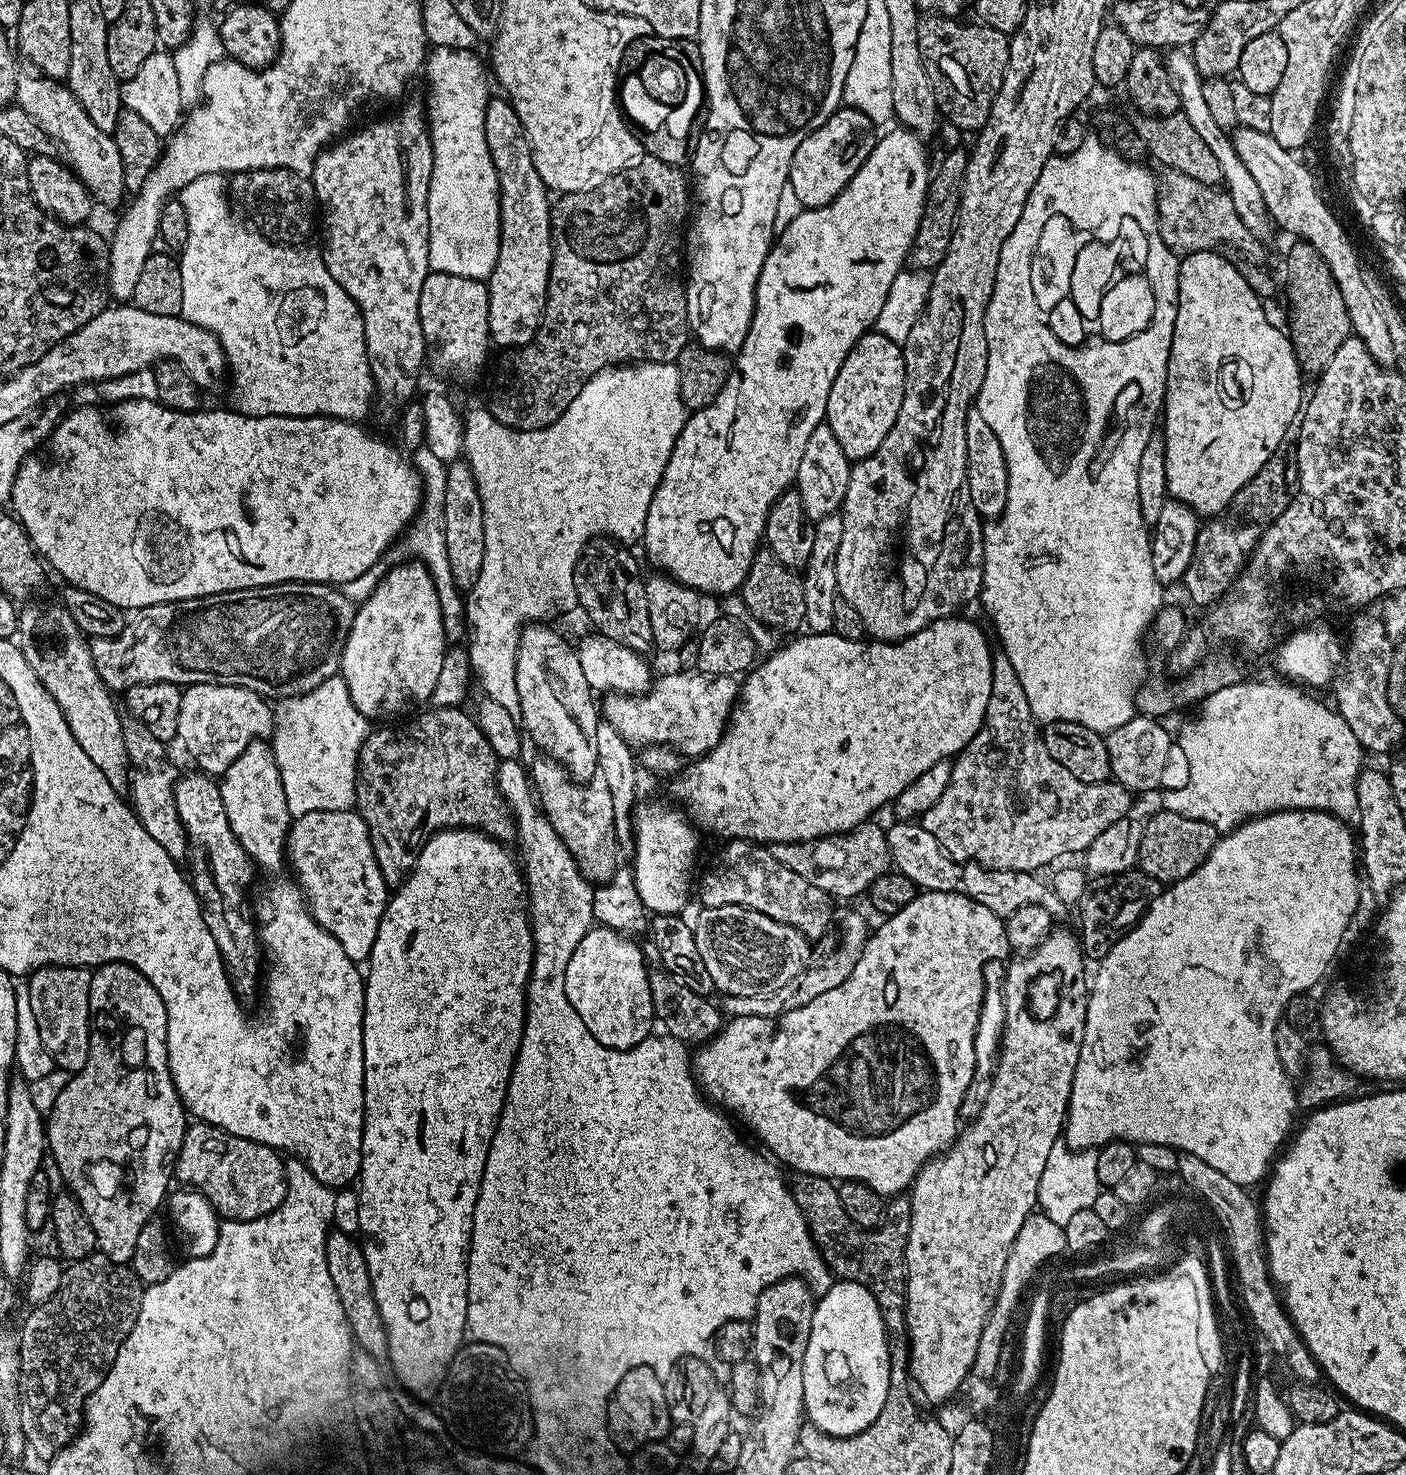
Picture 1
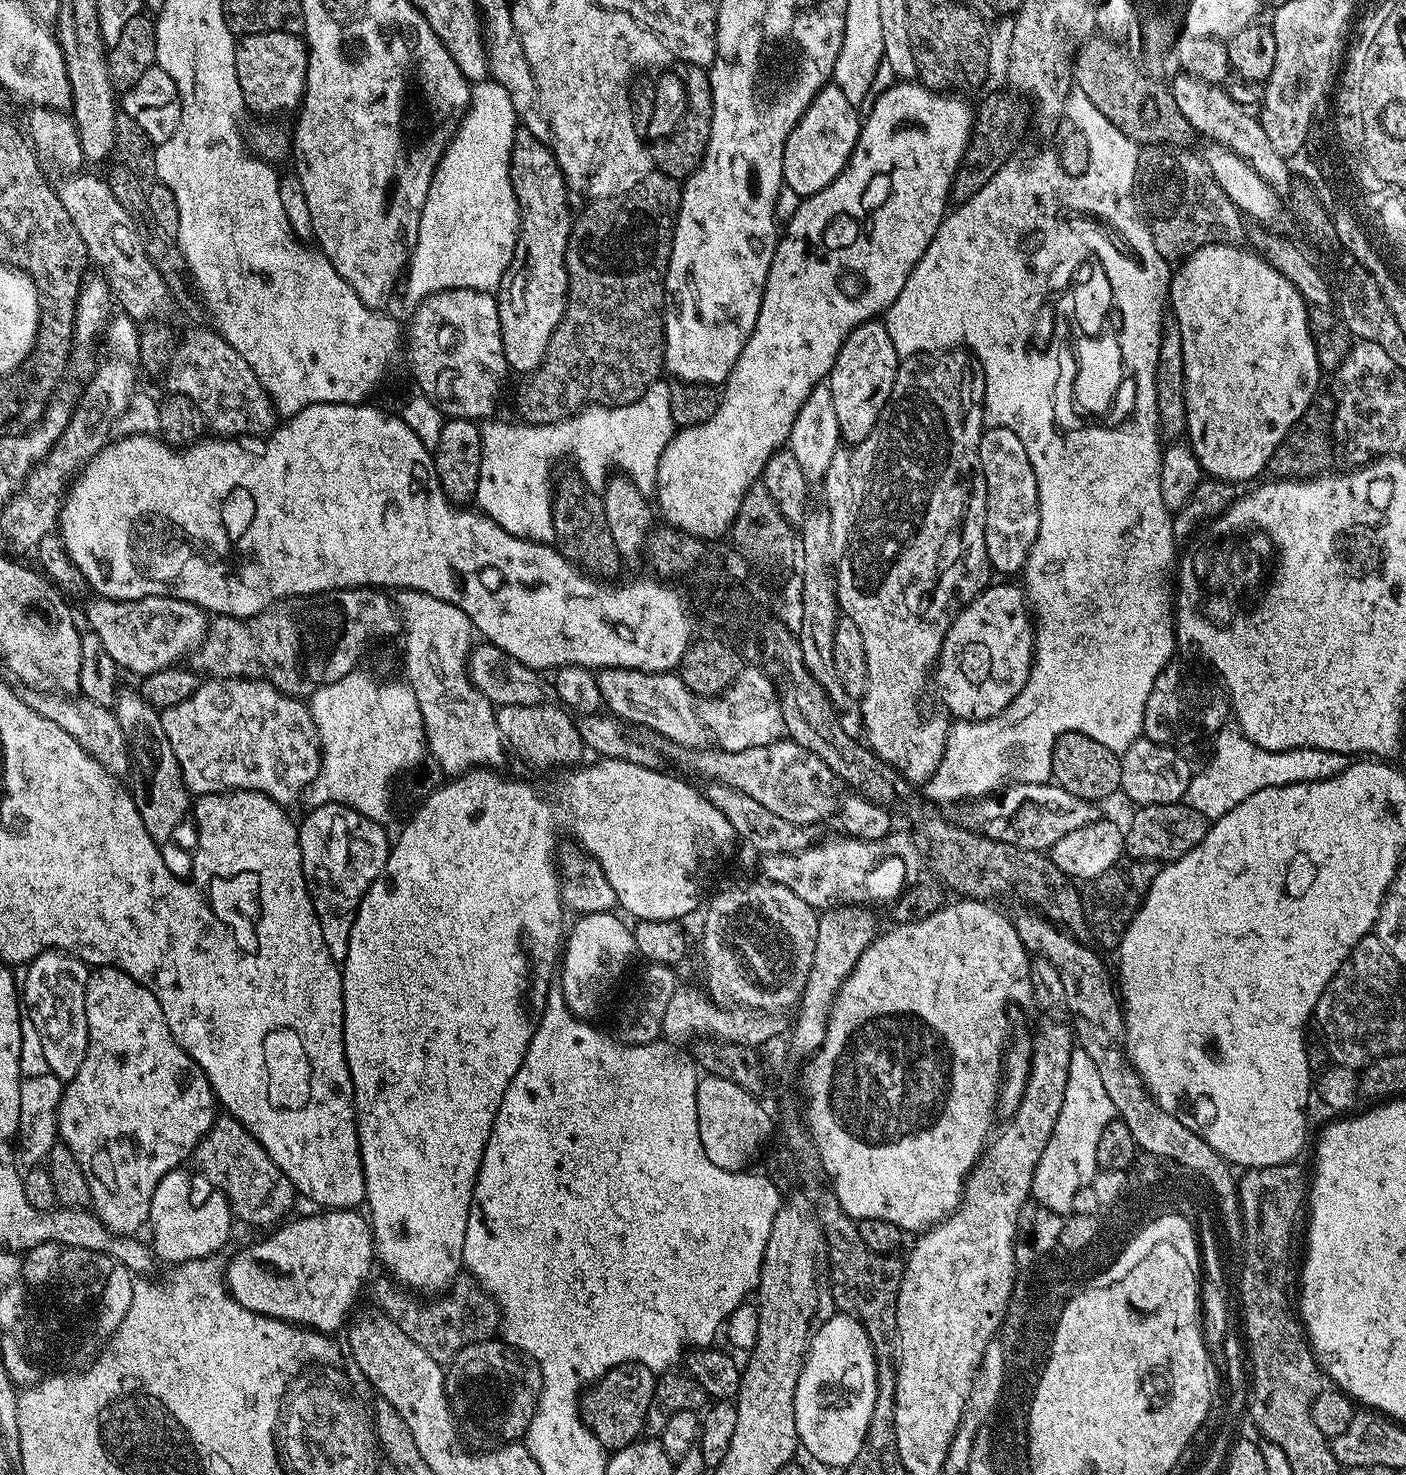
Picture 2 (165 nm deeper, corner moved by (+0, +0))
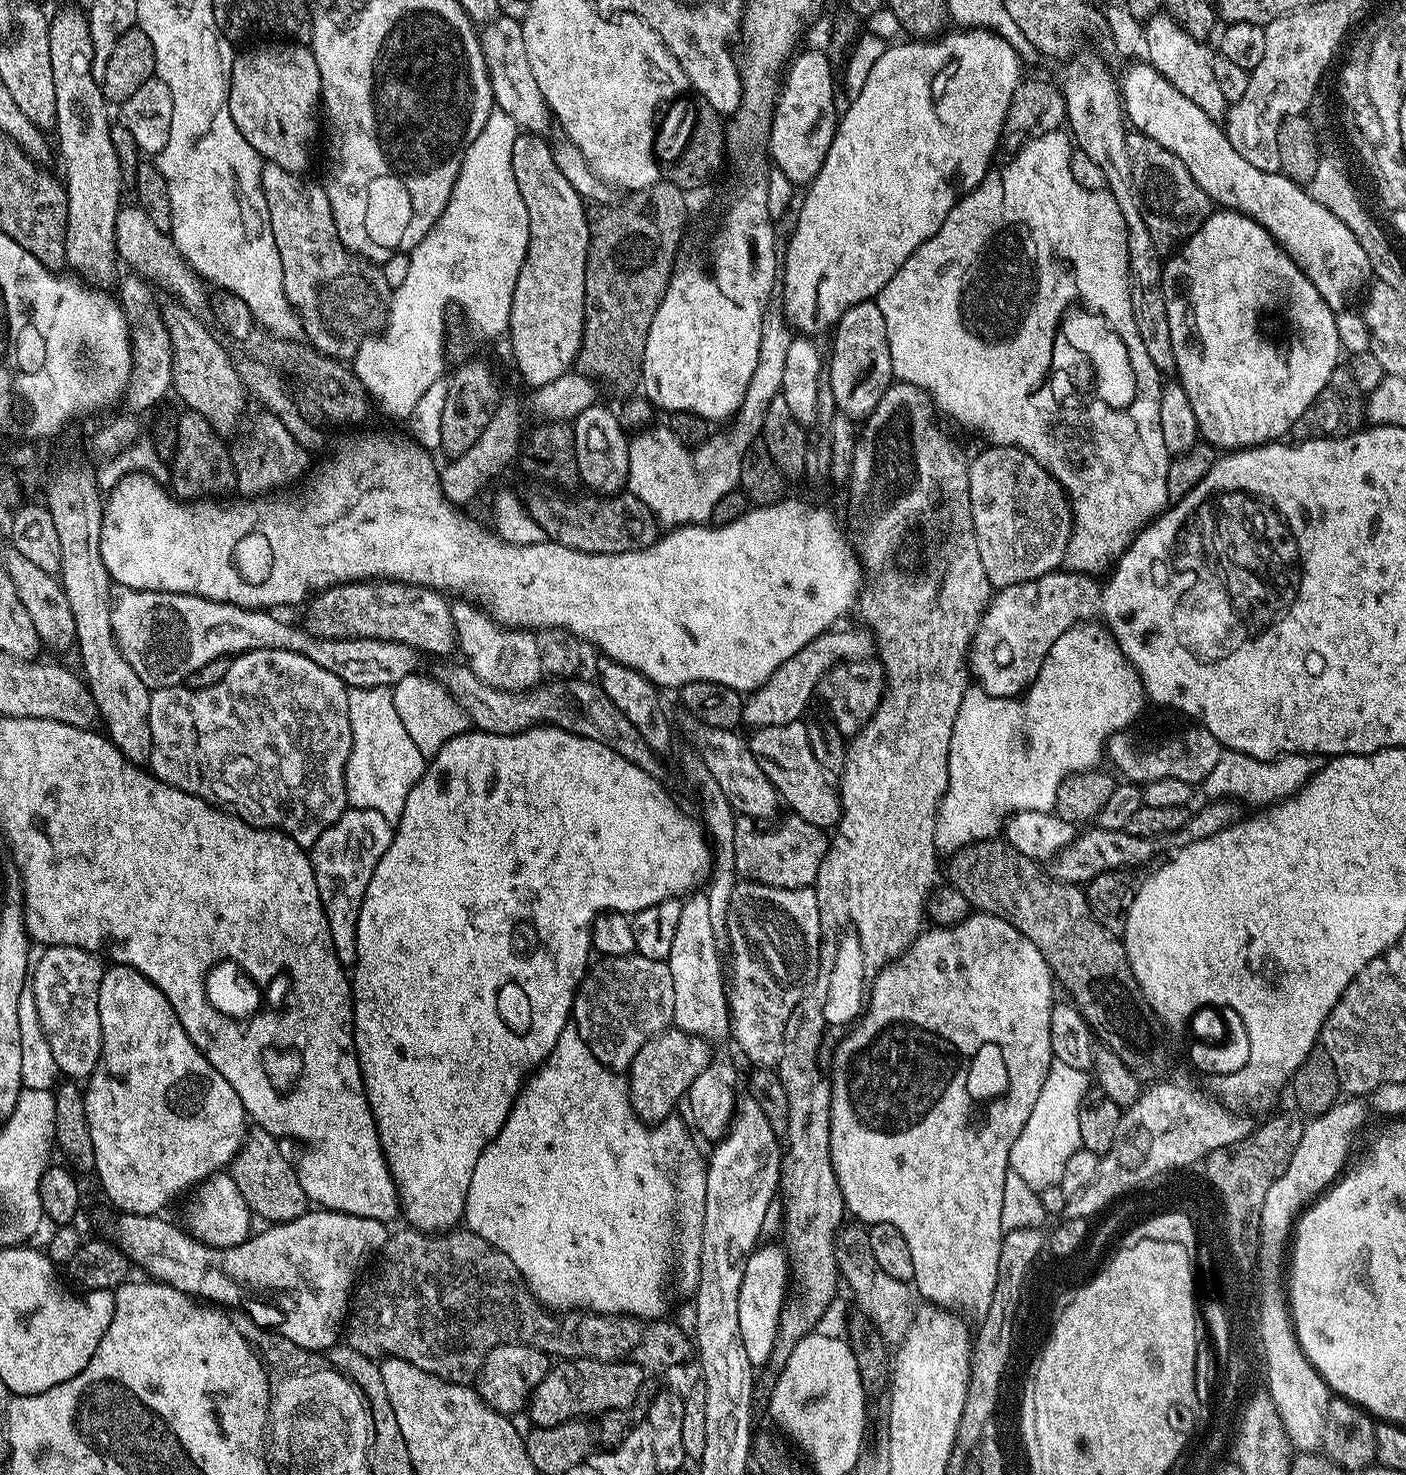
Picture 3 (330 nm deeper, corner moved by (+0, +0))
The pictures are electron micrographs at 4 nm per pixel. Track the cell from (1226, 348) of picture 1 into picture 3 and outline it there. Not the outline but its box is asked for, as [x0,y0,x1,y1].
[1163,211,1342,450]

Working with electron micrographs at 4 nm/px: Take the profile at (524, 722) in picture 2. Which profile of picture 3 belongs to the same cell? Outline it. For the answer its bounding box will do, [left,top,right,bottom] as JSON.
[451,600,544,692]

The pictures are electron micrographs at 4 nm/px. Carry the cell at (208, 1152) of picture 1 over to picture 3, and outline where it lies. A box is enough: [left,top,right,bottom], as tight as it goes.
[230,1127,310,1224]

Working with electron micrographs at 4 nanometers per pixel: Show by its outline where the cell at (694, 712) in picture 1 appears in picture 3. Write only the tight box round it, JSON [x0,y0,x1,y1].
[744,630,874,730]

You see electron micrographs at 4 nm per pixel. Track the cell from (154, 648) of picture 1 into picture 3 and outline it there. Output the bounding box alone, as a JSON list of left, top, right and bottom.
[302,582,457,656]

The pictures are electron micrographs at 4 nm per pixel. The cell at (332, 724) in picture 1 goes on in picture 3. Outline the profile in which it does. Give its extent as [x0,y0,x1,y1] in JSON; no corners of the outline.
[344,688,426,826]

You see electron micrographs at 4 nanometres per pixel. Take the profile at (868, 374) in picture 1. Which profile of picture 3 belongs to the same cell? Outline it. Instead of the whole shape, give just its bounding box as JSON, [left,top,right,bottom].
[826,300,894,422]

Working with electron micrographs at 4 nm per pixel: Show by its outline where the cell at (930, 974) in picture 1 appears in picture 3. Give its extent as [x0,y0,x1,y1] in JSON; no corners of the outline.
[830,914,1050,1310]

